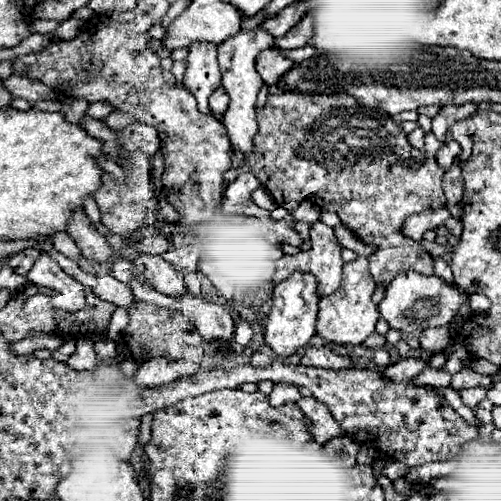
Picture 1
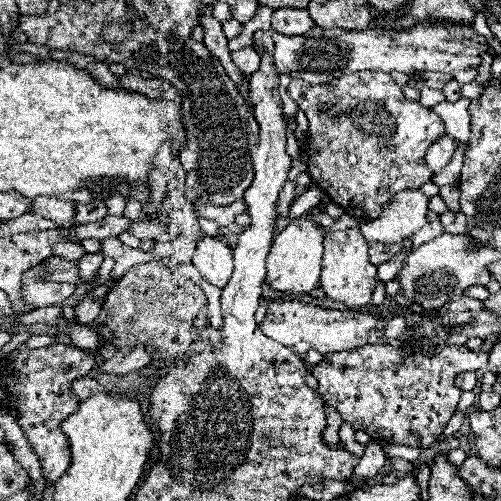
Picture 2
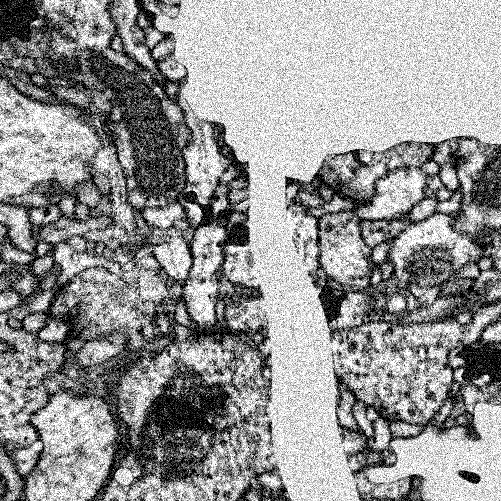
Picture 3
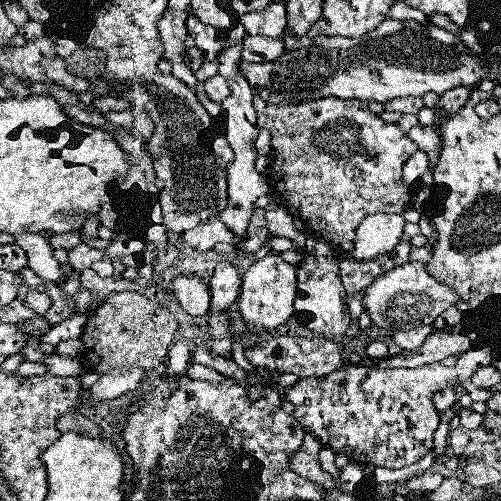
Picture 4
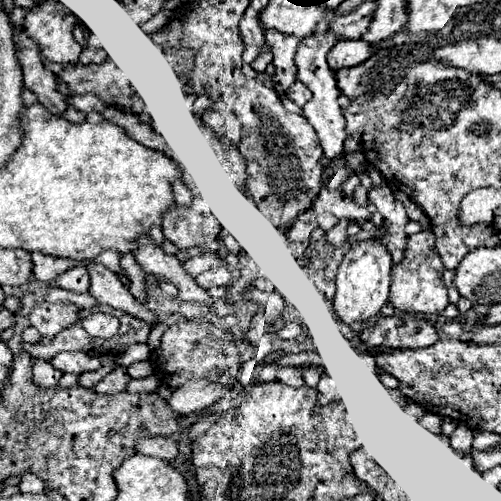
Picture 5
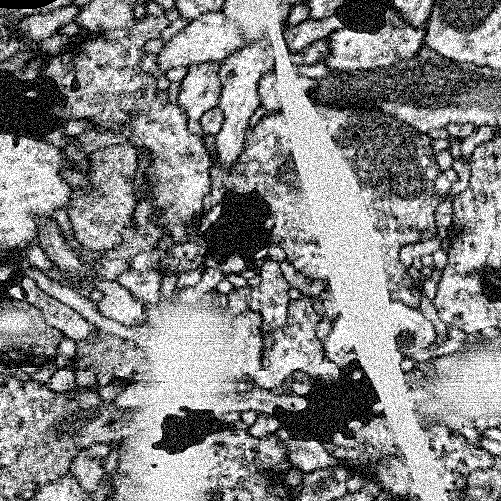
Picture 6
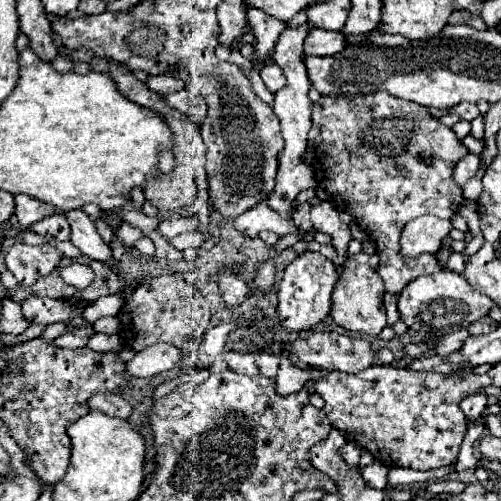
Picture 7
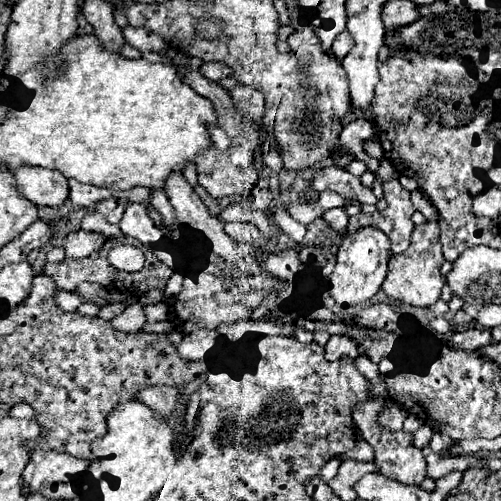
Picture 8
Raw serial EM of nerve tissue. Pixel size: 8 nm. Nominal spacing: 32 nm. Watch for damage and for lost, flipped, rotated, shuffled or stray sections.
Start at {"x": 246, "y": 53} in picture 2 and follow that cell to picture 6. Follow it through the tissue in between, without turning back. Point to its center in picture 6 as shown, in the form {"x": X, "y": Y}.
{"x": 213, "y": 119}

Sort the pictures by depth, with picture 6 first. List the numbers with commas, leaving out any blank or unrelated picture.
6, 1, 8, 5, 7, 4, 3, 2

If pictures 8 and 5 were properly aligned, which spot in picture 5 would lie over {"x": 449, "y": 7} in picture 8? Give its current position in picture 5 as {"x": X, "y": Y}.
{"x": 406, "y": 37}

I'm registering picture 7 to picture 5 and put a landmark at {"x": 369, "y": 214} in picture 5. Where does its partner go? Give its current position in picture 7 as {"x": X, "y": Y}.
{"x": 312, "y": 233}

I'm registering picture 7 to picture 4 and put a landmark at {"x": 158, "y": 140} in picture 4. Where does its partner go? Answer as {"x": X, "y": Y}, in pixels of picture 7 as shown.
{"x": 211, "y": 124}

